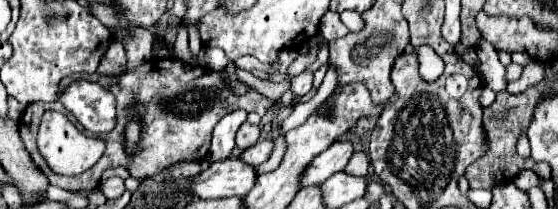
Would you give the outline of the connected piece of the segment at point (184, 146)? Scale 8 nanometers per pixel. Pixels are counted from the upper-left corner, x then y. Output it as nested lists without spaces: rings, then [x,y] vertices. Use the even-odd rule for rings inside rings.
[[[153,58],[145,64],[141,64],[135,72],[125,72],[119,78],[107,78],[107,76],[101,76],[99,72],[83,74],[85,80],[93,80],[93,82],[97,82],[97,84],[101,84],[113,92],[113,96],[117,98],[117,124],[109,134],[103,134],[103,140],[107,142],[107,150],[103,152],[99,162],[89,172],[83,172],[81,176],[75,176],[75,178],[61,178],[53,170],[43,168],[43,156],[37,148],[37,128],[39,128],[41,116],[49,108],[51,110],[59,108],[61,106],[59,100],[47,102],[47,104],[45,102],[33,102],[27,106],[27,110],[19,122],[21,140],[25,142],[25,148],[29,150],[31,158],[35,160],[39,170],[49,178],[49,182],[53,186],[59,186],[59,188],[65,188],[71,192],[97,188],[101,174],[113,166],[127,166],[131,176],[137,180],[151,178],[151,176],[159,174],[161,170],[167,170],[179,162],[193,162],[193,160],[207,158],[209,144],[211,144],[211,130],[215,128],[215,124],[225,114],[235,112],[235,110],[245,110],[245,112],[257,112],[259,116],[265,116],[271,110],[271,106],[275,102],[257,94],[257,90],[249,88],[241,96],[231,90],[231,84],[241,84],[235,70],[237,70],[235,64],[229,64],[227,68],[215,72],[215,70],[207,70],[203,66],[183,64],[183,62],[171,60],[171,58]],[[131,100],[135,100],[135,104],[137,104],[135,106],[137,116],[145,122],[143,136],[139,140],[137,154],[133,160],[127,158],[125,146],[123,146],[123,128],[125,128],[125,120],[127,120],[127,104]],[[27,116],[29,116],[29,126],[27,126]]]

